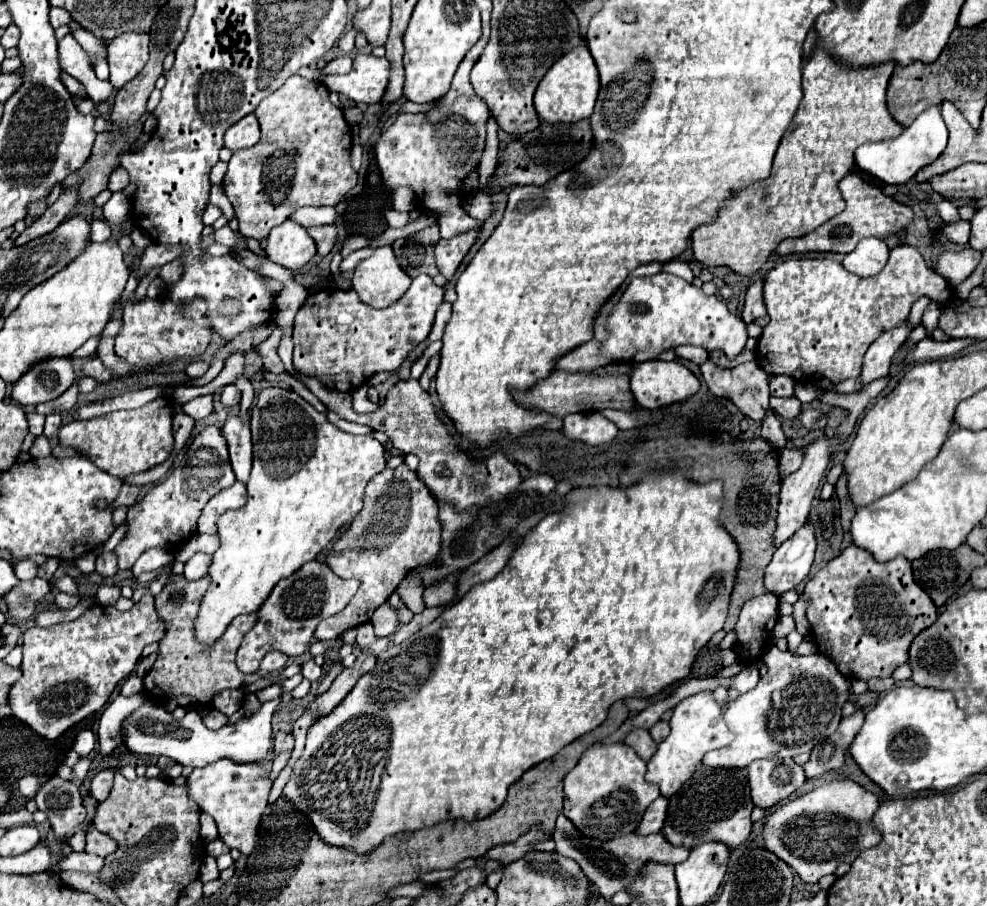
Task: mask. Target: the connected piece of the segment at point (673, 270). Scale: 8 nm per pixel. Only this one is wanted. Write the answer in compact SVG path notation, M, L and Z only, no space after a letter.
M671 260L671 262L665 262L663 272L669 272L669 274L675 274L675 276L685 278L687 282L693 282L693 272L691 272L689 264L683 262L683 260Z

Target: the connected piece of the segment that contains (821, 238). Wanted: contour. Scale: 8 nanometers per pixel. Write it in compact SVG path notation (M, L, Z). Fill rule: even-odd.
M847 174L839 182L839 190L843 194L843 200L847 202L845 210L841 214L837 214L835 218L827 220L825 224L821 224L817 230L809 232L807 236L783 240L777 246L775 254L779 254L779 256L787 256L787 254L795 254L795 252L843 252L843 254L847 254L857 246L857 242L861 238L867 238L867 236L885 238L889 234L903 230L911 222L909 206L903 206L903 204L895 202L893 198L885 196L877 186L861 180L857 174Z

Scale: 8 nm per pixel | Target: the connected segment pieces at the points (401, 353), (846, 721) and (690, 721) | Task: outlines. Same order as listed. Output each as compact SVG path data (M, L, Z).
M427 274L413 278L409 290L395 304L381 310L361 302L353 288L321 288L309 294L295 316L293 366L307 376L319 378L329 390L353 392L375 372L397 370L427 340L441 302L443 288Z
M855 708L851 716L845 716L833 736L825 740L825 744L813 748L809 762L803 766L807 778L815 778L829 770L839 770L845 760L845 750L853 742L855 734L861 730L865 720L863 708Z
M699 692L687 700L681 700L673 708L669 724L671 724L671 734L657 746L657 752L647 762L647 774L645 774L647 780L657 784L661 788L661 794L667 798L673 796L681 788L681 784L691 778L695 768L701 764L701 758L709 750L723 748L733 740L729 728L723 722L723 712L719 704L713 700L711 692Z

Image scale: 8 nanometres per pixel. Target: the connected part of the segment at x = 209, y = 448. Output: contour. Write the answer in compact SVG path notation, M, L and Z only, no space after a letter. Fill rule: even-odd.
M217 426L203 428L185 448L183 464L175 466L161 484L155 484L143 496L141 502L129 508L127 512L129 532L115 548L119 558L119 568L121 570L131 568L135 560L151 548L161 548L171 554L177 554L179 548L191 536L197 534L197 518L199 512L203 510L203 504L207 504L207 500L215 496L219 490L229 488L233 482L235 482L235 474L231 472L231 464L229 464L227 440L223 438Z

